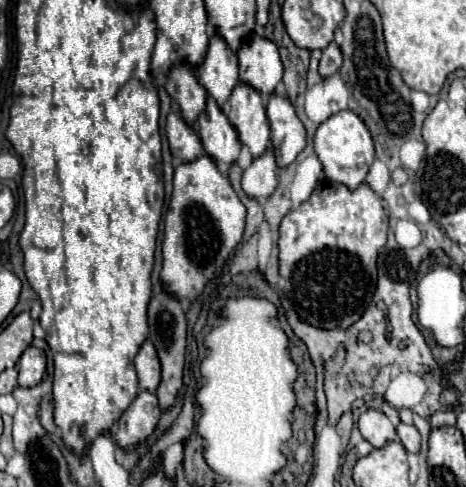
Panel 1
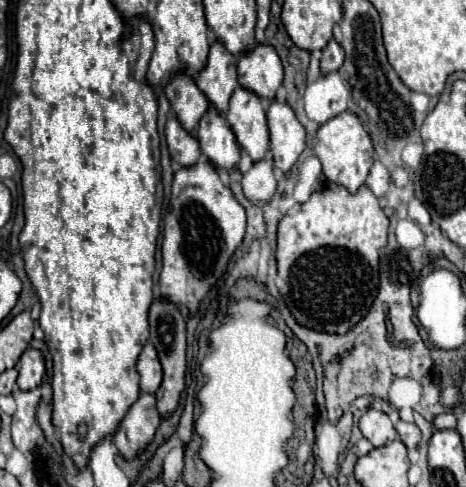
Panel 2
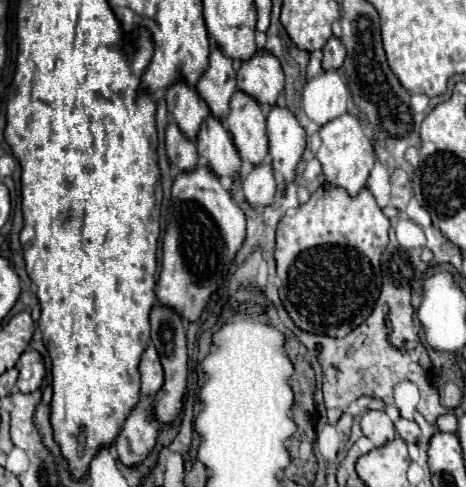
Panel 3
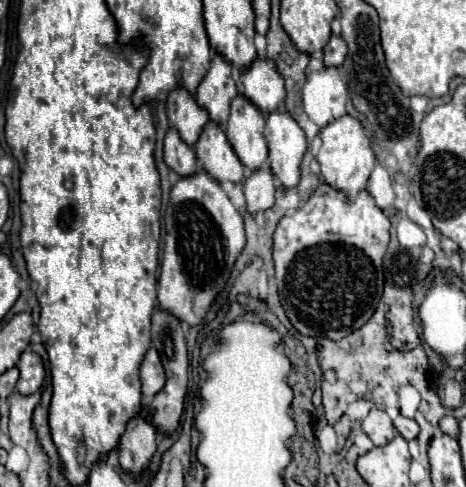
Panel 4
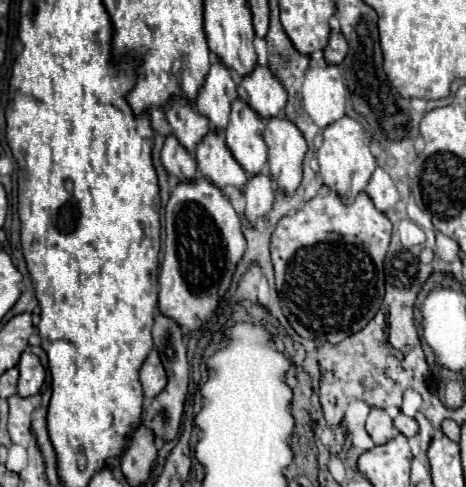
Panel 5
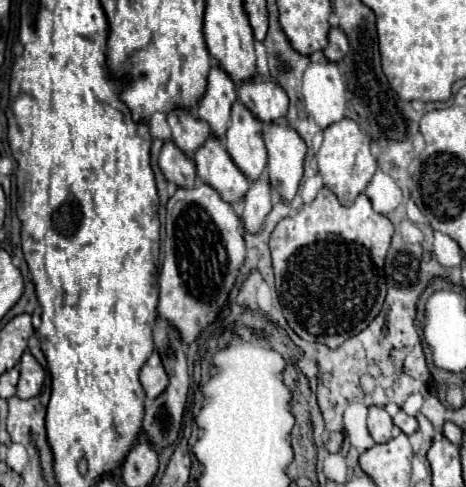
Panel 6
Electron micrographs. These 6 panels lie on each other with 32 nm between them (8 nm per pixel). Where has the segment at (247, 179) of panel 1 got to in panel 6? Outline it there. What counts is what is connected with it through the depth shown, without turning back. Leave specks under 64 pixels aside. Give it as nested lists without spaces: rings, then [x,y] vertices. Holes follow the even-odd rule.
[[[260,178],[250,184],[250,190],[244,198],[242,212],[244,230],[250,234],[258,234],[270,210],[272,210],[272,188],[268,188],[268,182]]]

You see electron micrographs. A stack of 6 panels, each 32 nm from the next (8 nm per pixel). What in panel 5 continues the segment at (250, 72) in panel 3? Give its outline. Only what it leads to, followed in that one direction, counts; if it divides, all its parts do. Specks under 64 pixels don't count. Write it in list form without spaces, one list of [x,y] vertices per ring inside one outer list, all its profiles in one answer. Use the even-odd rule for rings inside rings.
[[[256,66],[252,74],[238,82],[238,98],[244,100],[264,120],[284,114],[288,100],[286,90],[276,80],[276,76],[272,76],[268,68],[260,66]]]

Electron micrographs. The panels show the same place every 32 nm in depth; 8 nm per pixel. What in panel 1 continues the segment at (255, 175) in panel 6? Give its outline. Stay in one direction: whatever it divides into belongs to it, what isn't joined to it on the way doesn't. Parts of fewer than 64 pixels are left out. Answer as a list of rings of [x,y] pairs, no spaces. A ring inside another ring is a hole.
[[[236,84],[230,96],[230,124],[236,128],[238,138],[250,148],[252,158],[262,156],[270,146],[270,128],[262,96],[252,92],[246,84]]]

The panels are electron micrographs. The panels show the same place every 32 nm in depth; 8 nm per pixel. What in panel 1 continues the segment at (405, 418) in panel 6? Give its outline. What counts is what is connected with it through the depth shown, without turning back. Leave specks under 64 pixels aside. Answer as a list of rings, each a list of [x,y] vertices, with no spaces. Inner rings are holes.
[[[400,422],[396,426],[396,432],[398,432],[398,436],[400,436],[400,440],[402,440],[402,444],[408,452],[418,452],[420,450],[420,432],[414,424]]]

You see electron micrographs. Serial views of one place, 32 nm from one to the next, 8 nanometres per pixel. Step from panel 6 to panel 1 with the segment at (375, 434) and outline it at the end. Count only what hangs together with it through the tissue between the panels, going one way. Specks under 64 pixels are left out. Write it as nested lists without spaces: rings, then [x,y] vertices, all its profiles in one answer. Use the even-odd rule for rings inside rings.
[[[368,408],[360,420],[358,420],[358,428],[362,432],[362,436],[374,446],[374,448],[382,448],[390,442],[396,440],[396,428],[394,424],[388,420],[388,416],[380,410]]]

